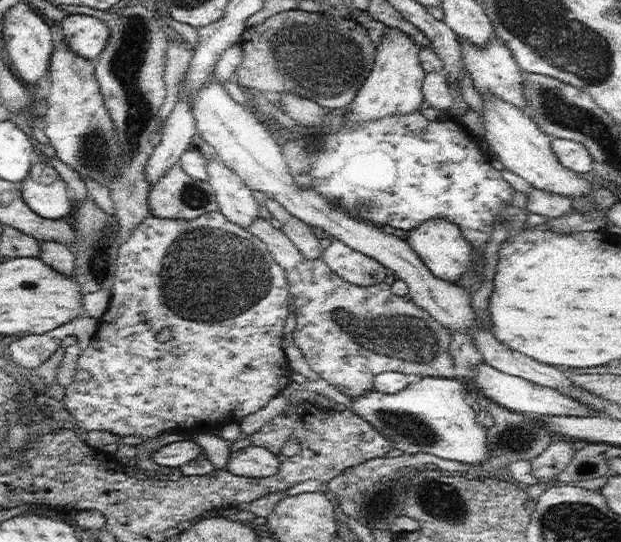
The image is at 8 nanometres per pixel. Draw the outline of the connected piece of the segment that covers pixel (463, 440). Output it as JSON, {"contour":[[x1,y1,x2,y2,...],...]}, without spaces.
{"contour":[[455,377,413,378,404,389,396,393,368,392,361,396,354,396,350,409,360,417,369,421,382,435,393,441,393,447,401,449,404,454,430,453,444,459,452,459,462,463,478,464,489,458,489,449,486,447,486,430,476,421,476,412,472,410,470,400,467,399,462,384]]}

